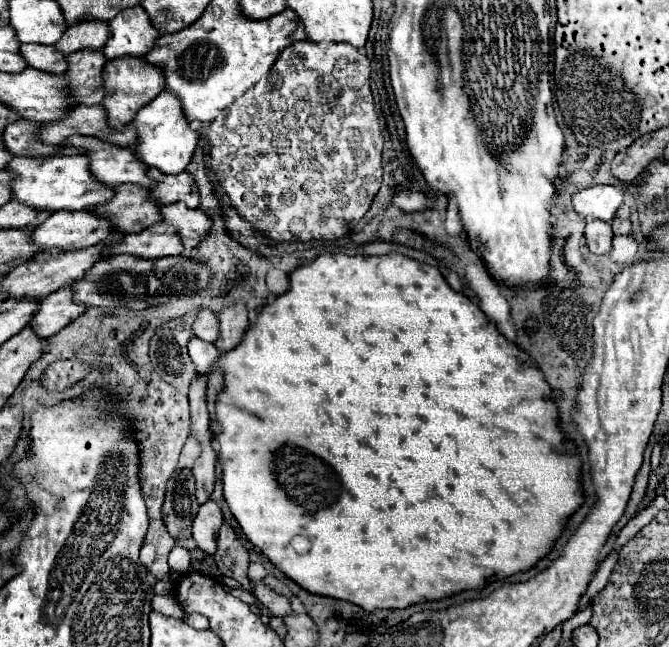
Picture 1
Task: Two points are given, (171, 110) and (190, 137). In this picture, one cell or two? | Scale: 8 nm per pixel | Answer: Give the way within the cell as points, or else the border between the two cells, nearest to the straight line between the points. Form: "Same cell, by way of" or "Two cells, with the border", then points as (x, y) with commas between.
Same cell, by way of (175, 141)

